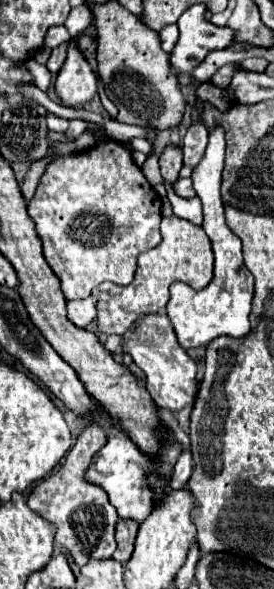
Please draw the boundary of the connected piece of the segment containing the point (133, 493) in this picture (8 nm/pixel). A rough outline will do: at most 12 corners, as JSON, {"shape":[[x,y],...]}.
{"shape":[[161,425],[161,451],[145,455],[125,431],[109,435],[87,481],[119,517],[145,521],[155,507],[149,475],[169,485],[181,445]]}

